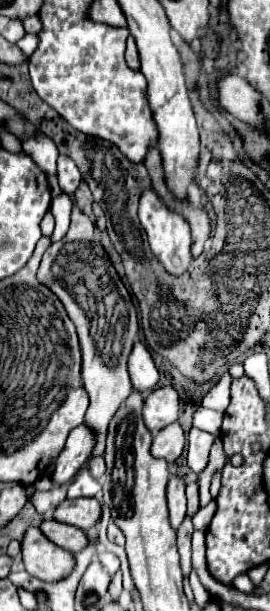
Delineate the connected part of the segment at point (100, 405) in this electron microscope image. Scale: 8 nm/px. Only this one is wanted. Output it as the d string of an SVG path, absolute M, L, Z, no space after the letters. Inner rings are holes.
M67 194L73 202L71 226L63 240L51 244L41 260L37 280L45 284L65 306L71 322L77 328L79 344L83 352L83 382L89 392L89 410L85 414L85 424L97 430L97 446L93 454L103 454L105 450L105 428L109 418L117 412L117 406L125 402L129 388L127 358L131 354L139 324L135 304L123 286L119 274L115 272L107 252L95 242L95 224L81 212L75 202L75 194Z

